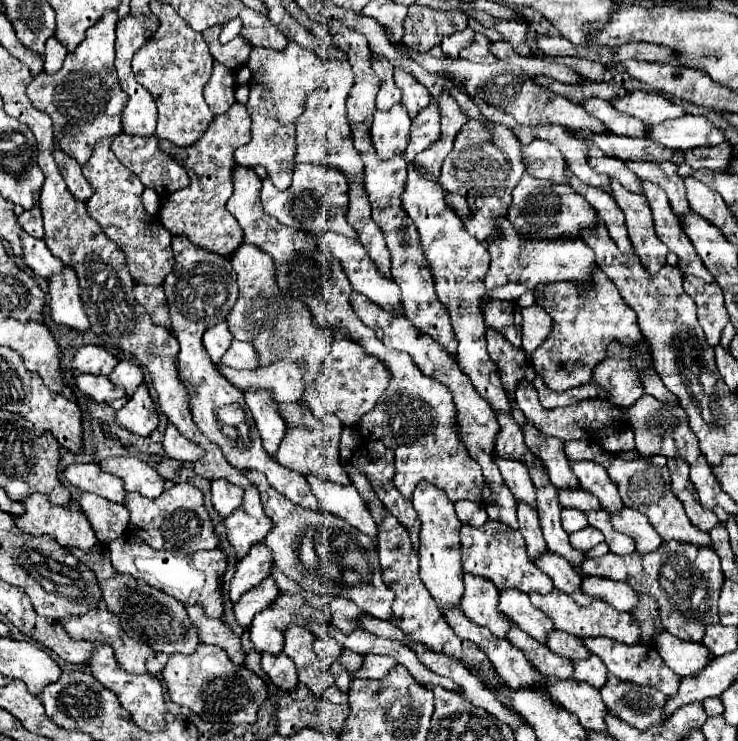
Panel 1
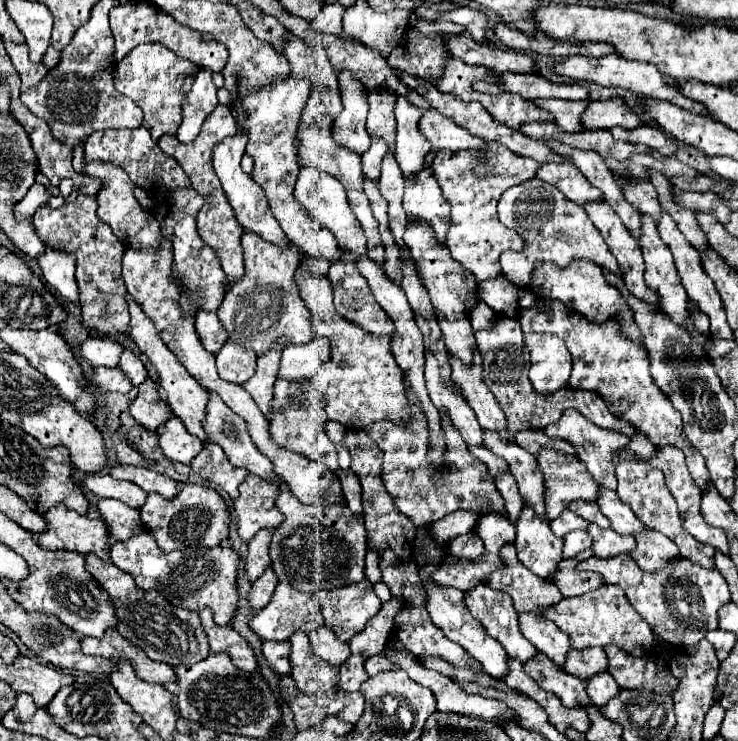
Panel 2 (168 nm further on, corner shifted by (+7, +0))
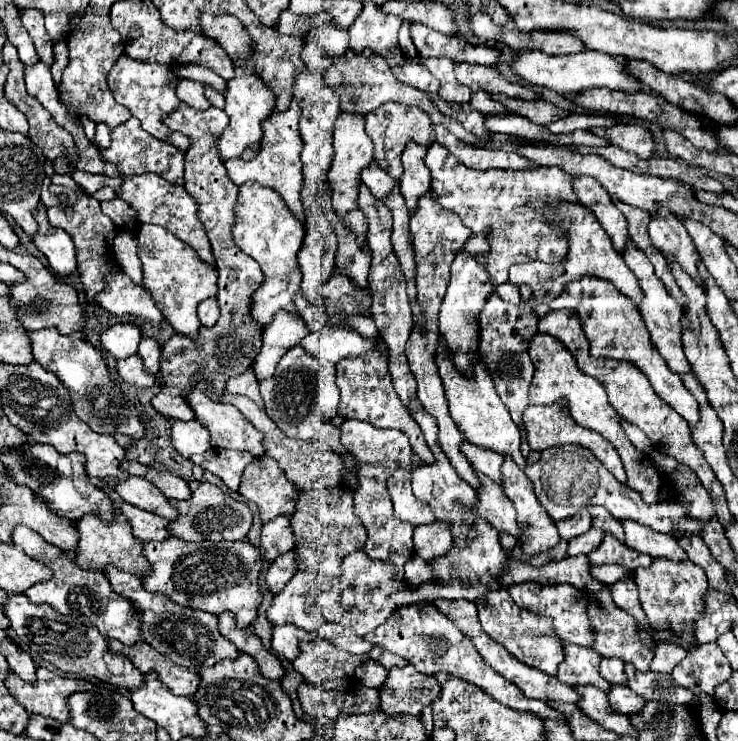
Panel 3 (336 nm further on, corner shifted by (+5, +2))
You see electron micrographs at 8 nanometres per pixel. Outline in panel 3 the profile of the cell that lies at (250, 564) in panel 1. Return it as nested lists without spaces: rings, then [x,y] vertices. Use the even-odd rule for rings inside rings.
[[[277,516],[263,524],[261,530],[261,548],[267,562],[273,562],[279,554],[285,554],[293,548],[293,534],[289,530],[289,516]]]

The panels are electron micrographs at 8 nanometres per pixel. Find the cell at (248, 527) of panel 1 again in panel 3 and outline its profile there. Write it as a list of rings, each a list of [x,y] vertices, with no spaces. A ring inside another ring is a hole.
[[[255,458],[247,468],[245,474],[241,478],[241,486],[239,486],[239,494],[245,500],[251,500],[257,504],[259,508],[259,516],[261,522],[267,524],[273,516],[291,516],[295,512],[295,502],[297,502],[297,488],[285,478],[285,472],[277,466],[277,462],[273,462],[271,458]]]

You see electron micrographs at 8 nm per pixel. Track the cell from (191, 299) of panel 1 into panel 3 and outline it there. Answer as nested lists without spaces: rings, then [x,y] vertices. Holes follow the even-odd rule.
[[[139,174],[139,176],[125,178],[125,184],[117,190],[117,196],[125,198],[125,202],[129,202],[137,210],[137,216],[141,222],[151,222],[151,224],[163,226],[165,230],[175,234],[179,240],[183,240],[187,246],[191,246],[205,264],[215,266],[209,238],[197,218],[197,210],[199,210],[197,202],[189,196],[185,186],[171,184],[157,174]]]

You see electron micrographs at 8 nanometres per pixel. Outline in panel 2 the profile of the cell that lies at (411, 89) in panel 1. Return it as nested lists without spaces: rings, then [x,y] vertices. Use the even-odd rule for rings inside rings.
[[[399,96],[395,104],[397,116],[397,164],[403,170],[403,176],[413,182],[413,178],[425,168],[425,156],[431,152],[431,144],[419,132],[419,120],[423,110],[409,104],[403,96]]]

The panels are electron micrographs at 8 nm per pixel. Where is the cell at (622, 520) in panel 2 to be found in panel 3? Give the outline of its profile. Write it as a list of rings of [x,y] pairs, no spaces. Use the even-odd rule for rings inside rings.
[[[621,520],[621,526],[625,530],[625,544],[633,546],[633,550],[671,560],[687,560],[685,550],[675,542],[675,538],[629,520]]]

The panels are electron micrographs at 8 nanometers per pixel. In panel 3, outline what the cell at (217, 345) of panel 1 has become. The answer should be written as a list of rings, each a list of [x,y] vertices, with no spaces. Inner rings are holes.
[[[207,298],[205,302],[201,302],[201,306],[199,306],[199,320],[201,320],[201,324],[211,328],[211,326],[215,326],[217,318],[219,318],[217,300],[215,298]]]

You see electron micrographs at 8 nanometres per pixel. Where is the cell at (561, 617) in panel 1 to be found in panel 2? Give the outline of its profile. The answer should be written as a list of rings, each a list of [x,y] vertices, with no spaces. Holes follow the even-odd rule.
[[[603,584],[597,590],[581,596],[563,598],[557,606],[547,610],[547,618],[571,638],[571,644],[577,650],[613,644],[625,650],[629,656],[647,656],[655,652],[655,636],[649,624],[633,610],[625,592],[613,584]]]

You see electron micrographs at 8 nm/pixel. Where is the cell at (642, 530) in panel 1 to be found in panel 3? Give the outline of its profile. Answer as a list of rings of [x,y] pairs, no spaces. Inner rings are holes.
[[[653,558],[653,564],[649,568],[637,568],[633,576],[639,588],[641,606],[647,612],[649,622],[659,632],[659,636],[685,650],[697,646],[697,640],[691,636],[691,630],[693,622],[701,618],[703,594],[709,588],[705,572],[689,560],[673,562],[669,558]]]

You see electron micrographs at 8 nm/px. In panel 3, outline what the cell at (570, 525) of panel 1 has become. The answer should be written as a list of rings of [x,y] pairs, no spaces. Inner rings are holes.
[[[583,508],[583,510],[577,510],[573,516],[559,520],[555,526],[559,530],[559,536],[563,540],[569,540],[569,538],[575,538],[575,536],[587,532],[591,528],[591,518],[589,518],[589,512]]]

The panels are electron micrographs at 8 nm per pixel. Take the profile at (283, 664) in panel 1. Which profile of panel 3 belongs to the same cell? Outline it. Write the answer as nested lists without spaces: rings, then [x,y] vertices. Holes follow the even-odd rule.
[[[293,624],[275,626],[273,638],[271,638],[271,648],[279,656],[285,656],[289,662],[293,662],[299,654],[299,640],[317,640],[317,638],[319,638],[317,632],[305,632]]]

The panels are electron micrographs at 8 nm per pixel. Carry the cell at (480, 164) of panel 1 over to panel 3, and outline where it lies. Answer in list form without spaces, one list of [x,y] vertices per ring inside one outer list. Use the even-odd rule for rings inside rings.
[[[433,142],[429,146],[427,156],[425,156],[425,164],[431,170],[431,190],[437,194],[439,204],[453,210],[465,222],[465,226],[473,230],[473,234],[485,234],[491,248],[489,248],[489,252],[477,254],[475,258],[477,258],[479,264],[483,264],[487,268],[493,284],[507,282],[507,272],[509,272],[511,264],[521,264],[521,262],[531,262],[531,260],[543,260],[543,262],[549,262],[549,264],[557,264],[557,262],[565,260],[565,254],[567,254],[565,234],[561,234],[561,230],[557,230],[557,228],[547,226],[543,222],[543,216],[529,210],[525,206],[525,202],[531,196],[561,198],[561,200],[577,202],[577,196],[573,194],[573,188],[571,188],[571,176],[569,174],[565,174],[561,168],[555,168],[555,166],[551,166],[551,168],[549,166],[537,166],[533,170],[473,170],[473,168],[467,168],[465,164],[457,162],[455,168],[451,168],[451,166],[439,168],[441,152],[447,154],[447,158],[455,160],[447,150],[443,150],[441,144]]]

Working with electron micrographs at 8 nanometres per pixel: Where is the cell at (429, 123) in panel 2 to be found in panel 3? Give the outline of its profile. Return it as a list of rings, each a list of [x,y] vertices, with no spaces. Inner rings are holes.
[[[435,124],[433,130],[435,130],[435,140],[441,146],[445,146],[459,162],[463,162],[469,168],[477,168],[477,170],[489,170],[489,168],[527,170],[527,168],[537,166],[515,152],[503,152],[503,150],[493,150],[493,148],[485,148],[479,144],[463,142],[459,138],[455,138],[445,126]]]

